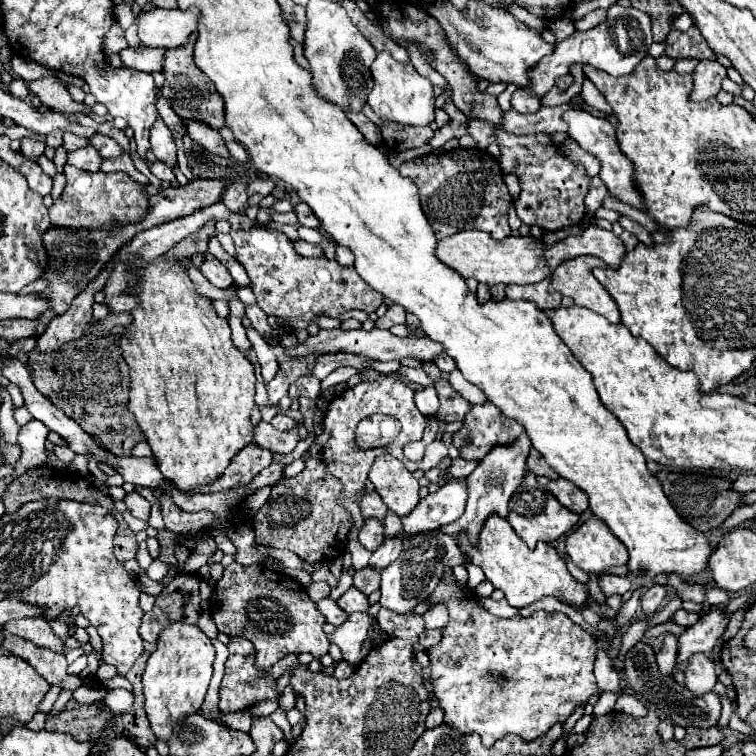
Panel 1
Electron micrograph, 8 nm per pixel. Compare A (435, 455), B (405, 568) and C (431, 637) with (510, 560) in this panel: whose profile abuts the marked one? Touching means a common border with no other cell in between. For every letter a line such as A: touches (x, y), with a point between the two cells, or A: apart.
A: apart
B: touches (460, 549)
C: apart

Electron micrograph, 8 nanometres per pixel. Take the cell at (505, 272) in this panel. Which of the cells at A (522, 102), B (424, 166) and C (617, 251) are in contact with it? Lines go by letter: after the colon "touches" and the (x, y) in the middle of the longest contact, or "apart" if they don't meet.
A: apart
B: touches (477, 230)
C: touches (545, 261)

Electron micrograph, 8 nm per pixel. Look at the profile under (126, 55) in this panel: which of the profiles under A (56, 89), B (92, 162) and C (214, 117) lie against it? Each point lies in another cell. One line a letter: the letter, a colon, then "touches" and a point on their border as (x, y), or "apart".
A: apart
B: apart
C: touches (162, 60)

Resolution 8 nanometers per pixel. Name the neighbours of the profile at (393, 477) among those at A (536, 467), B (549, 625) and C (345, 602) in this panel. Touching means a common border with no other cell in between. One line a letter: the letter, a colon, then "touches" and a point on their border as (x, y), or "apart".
A: apart
B: apart
C: apart

